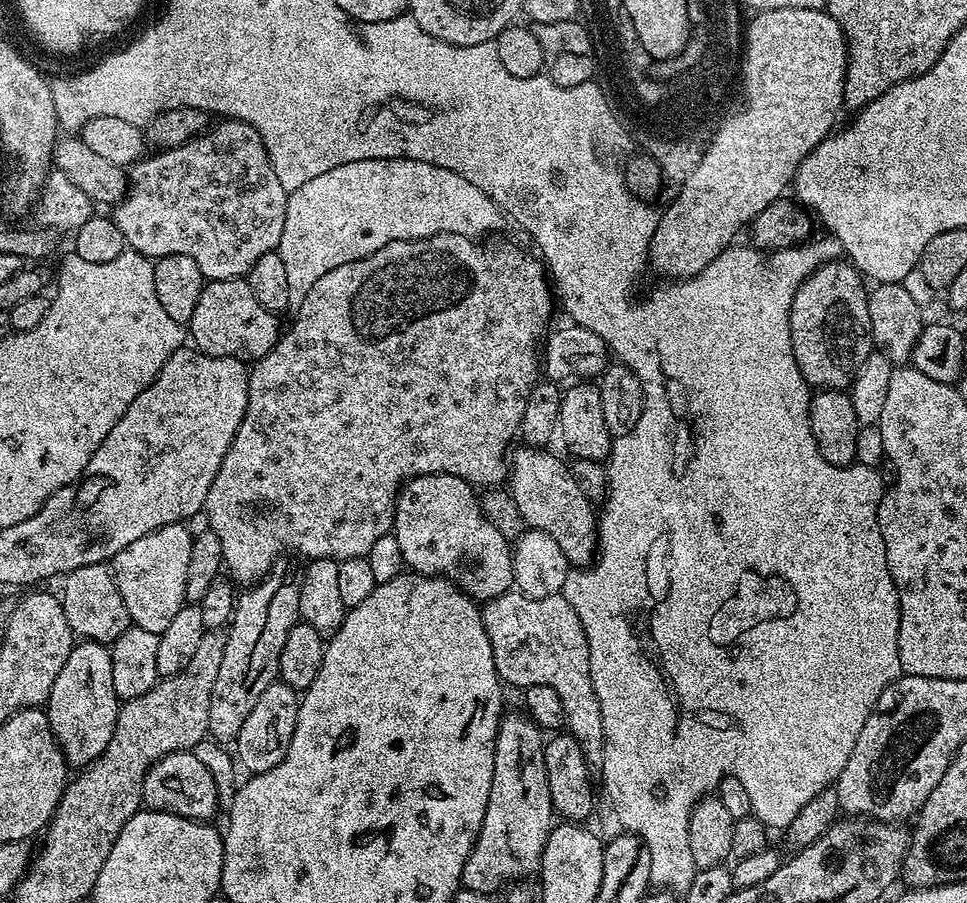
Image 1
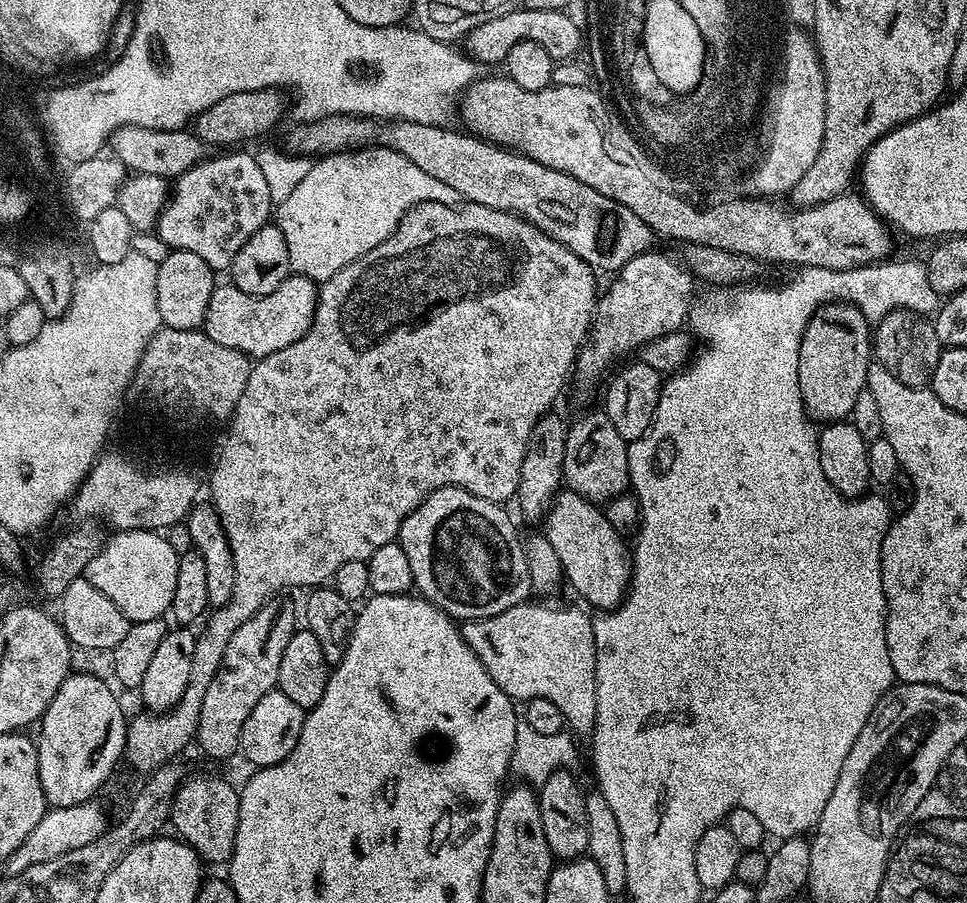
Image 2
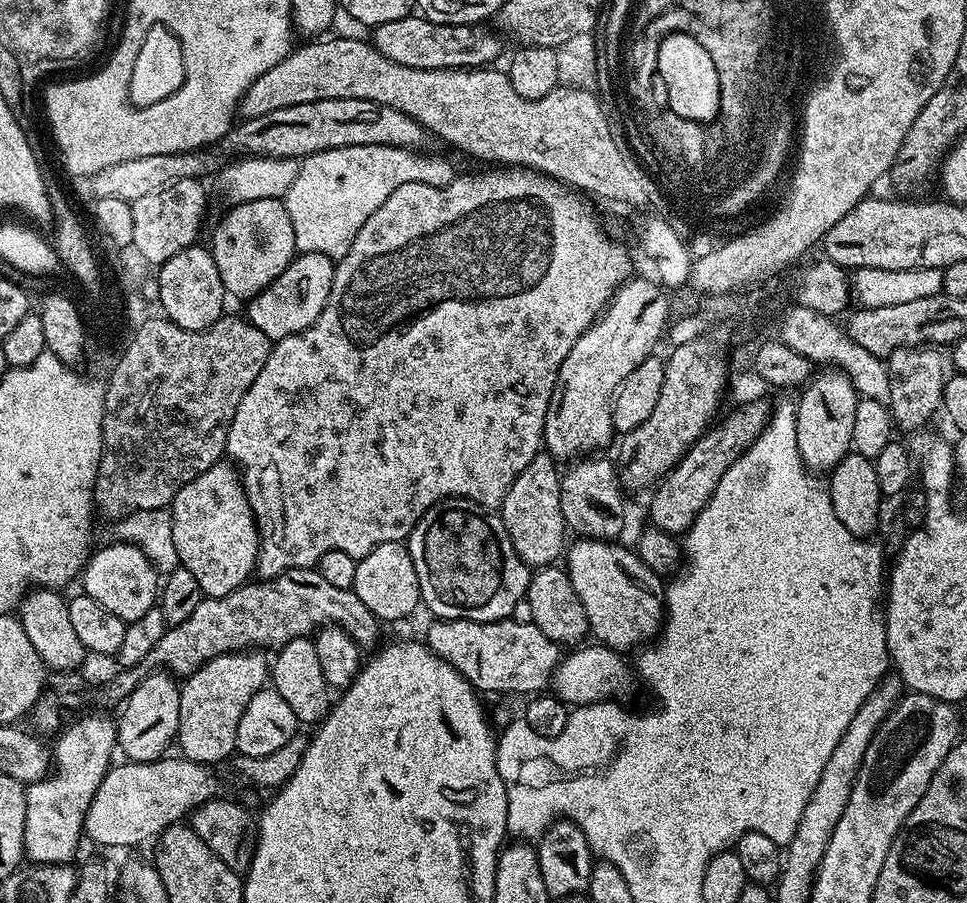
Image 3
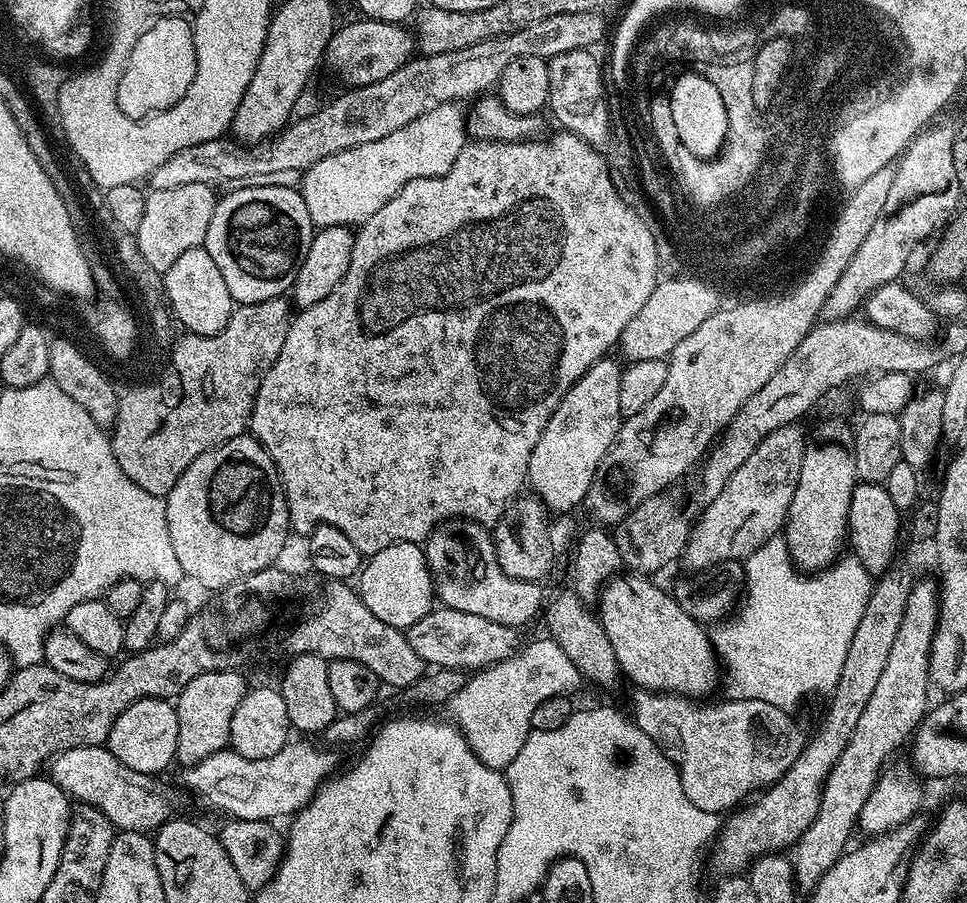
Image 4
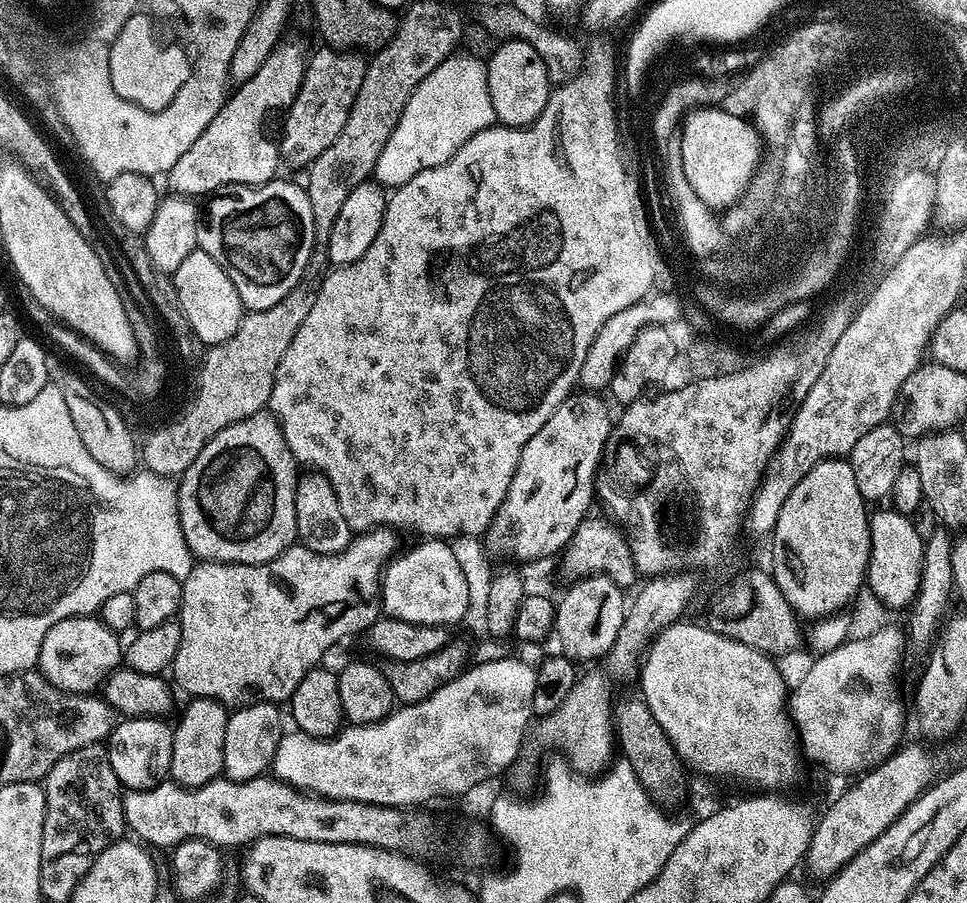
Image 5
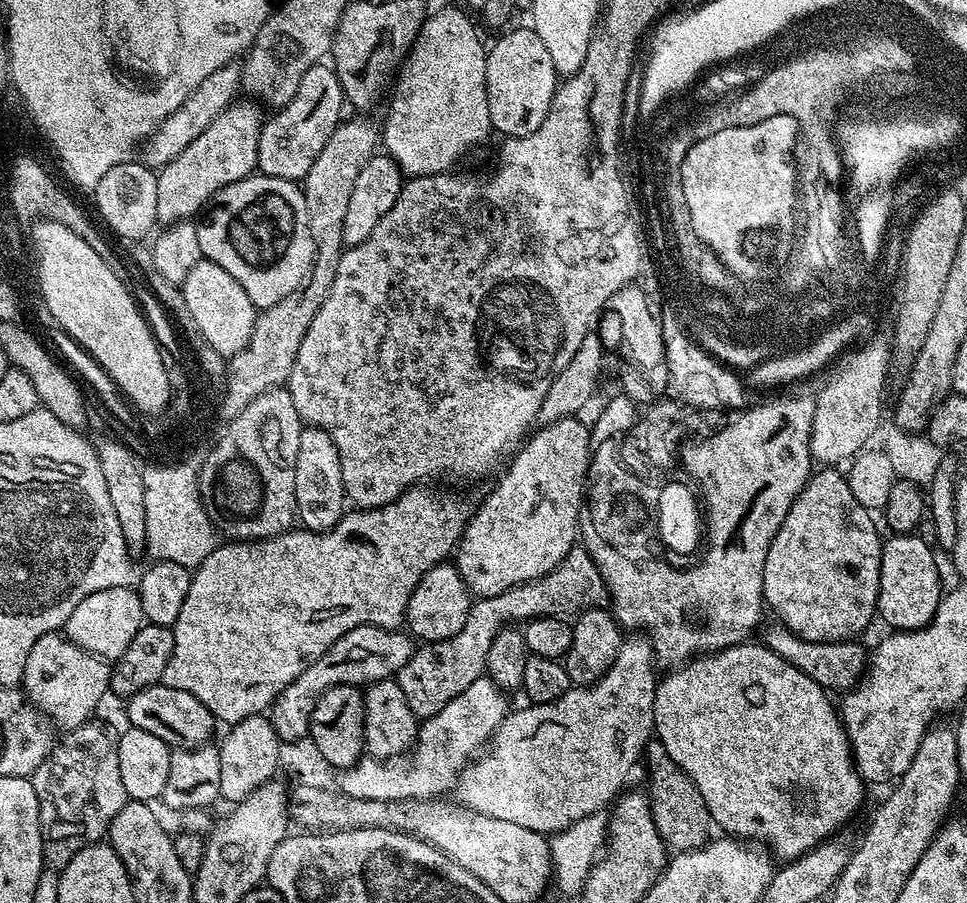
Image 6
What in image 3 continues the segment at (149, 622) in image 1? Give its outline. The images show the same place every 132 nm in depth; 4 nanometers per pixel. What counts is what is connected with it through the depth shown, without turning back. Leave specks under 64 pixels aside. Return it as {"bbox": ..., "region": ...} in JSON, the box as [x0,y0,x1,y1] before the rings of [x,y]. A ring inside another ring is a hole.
{"bbox":[82,543,162,624],"region":[[[115,543],[108,544],[105,548],[97,547],[89,555],[82,573],[82,592],[83,595],[94,598],[94,602],[99,602],[106,610],[110,610],[110,614],[122,618],[125,624],[138,622],[138,618],[142,618],[146,610],[157,607],[158,589],[162,580],[144,551],[135,544]]]}

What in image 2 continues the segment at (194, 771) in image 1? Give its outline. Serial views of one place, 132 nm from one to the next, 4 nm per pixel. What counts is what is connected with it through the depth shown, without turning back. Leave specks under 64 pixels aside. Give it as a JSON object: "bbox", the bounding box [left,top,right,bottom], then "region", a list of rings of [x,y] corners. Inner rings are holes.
{"bbox":[171,775,240,865],"region":[[[189,775],[172,799],[171,827],[176,827],[175,835],[195,850],[201,861],[212,864],[227,865],[228,860],[234,854],[234,842],[238,834],[238,806],[240,805],[240,793],[237,785],[227,784],[216,776],[192,776]]]}

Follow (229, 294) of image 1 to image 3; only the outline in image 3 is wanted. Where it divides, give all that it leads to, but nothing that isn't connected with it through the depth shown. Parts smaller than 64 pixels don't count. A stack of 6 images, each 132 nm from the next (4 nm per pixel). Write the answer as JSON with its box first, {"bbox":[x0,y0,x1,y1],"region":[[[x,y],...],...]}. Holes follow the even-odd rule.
{"bbox":[246,252,336,342],"region":[[[301,252],[293,256],[290,266],[286,266],[270,286],[247,301],[246,319],[273,342],[306,331],[318,314],[322,314],[322,306],[326,306],[326,298],[330,298],[335,273],[336,264],[326,254]]]}

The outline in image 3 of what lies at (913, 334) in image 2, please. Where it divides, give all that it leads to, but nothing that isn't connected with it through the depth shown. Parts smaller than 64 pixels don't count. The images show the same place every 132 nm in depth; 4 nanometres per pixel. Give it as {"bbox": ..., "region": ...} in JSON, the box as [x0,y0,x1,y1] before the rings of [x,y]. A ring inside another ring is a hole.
{"bbox":[886,346,946,430],"region":[[[917,346],[915,348],[899,348],[886,358],[888,365],[888,409],[892,415],[893,423],[904,430],[923,429],[934,414],[941,409],[944,394],[944,381],[946,371],[937,349],[930,346]]]}

